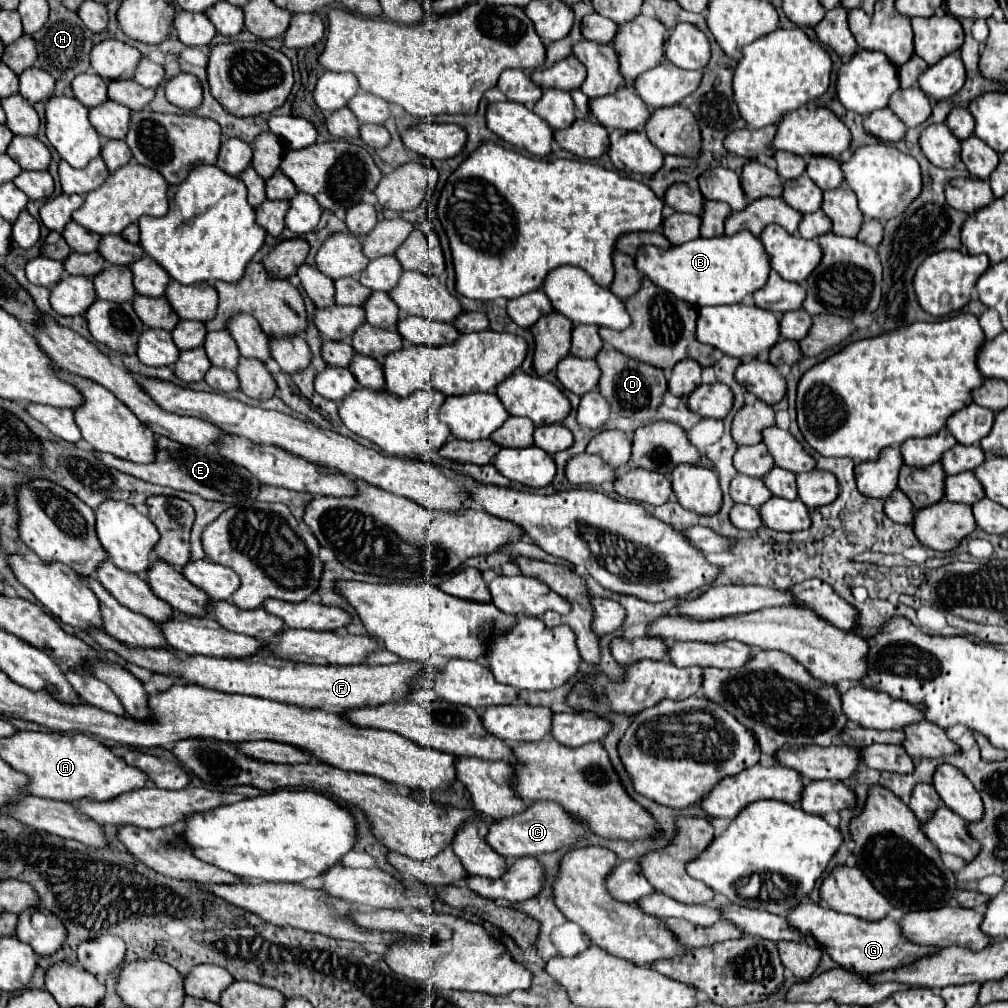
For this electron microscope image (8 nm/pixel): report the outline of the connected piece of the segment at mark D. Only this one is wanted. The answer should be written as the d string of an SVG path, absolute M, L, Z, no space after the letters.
M603 347L597 353L595 361L599 363L601 369L597 389L609 401L609 407L615 415L631 417L637 411L657 409L661 405L661 395L667 391L667 379L659 367L641 363L637 359L629 359L627 355L621 355L621 351L613 351L613 347Z

